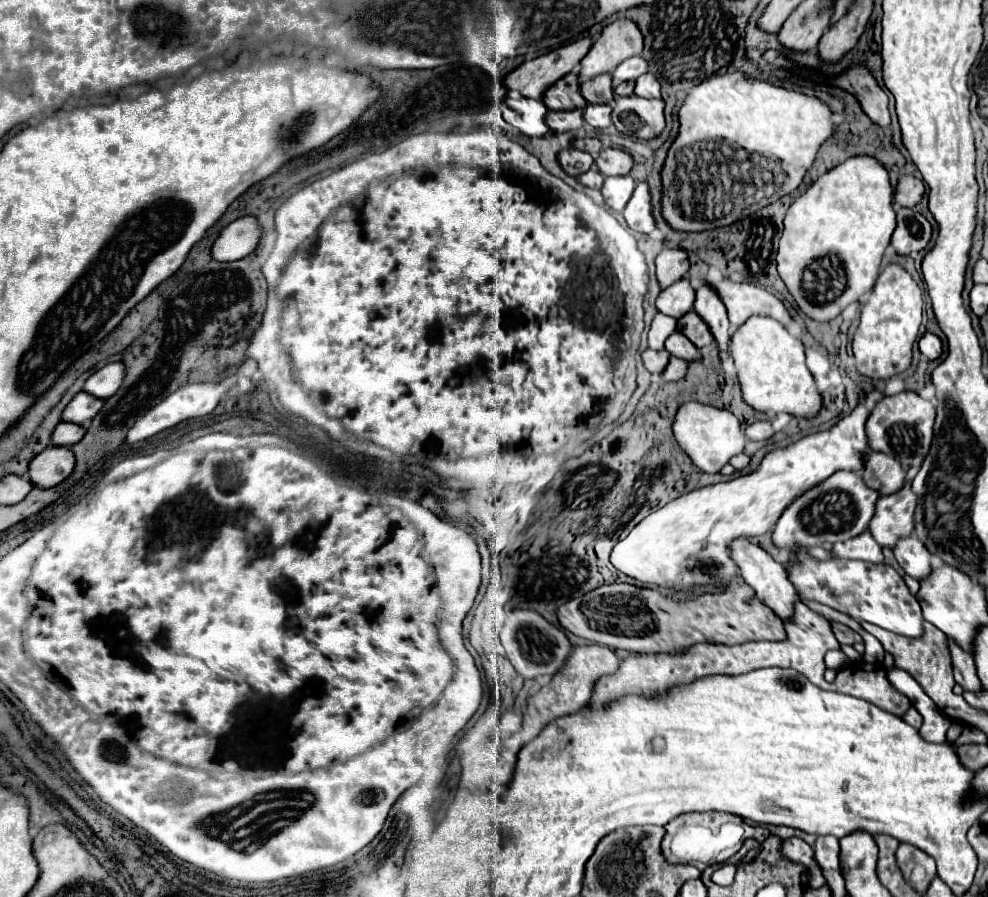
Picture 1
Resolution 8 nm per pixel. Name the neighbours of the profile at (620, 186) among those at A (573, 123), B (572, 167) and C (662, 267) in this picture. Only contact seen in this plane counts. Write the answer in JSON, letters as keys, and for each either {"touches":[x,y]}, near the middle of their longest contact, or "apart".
{"A":"apart","B":"apart","C":"apart"}

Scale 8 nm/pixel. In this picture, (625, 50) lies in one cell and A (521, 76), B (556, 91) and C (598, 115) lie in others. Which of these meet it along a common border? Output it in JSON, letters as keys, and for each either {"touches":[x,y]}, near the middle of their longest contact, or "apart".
{"A":{"touches":[585,54]},"B":{"touches":[578,78]},"C":"apart"}

